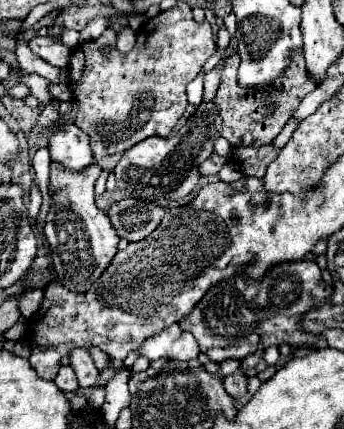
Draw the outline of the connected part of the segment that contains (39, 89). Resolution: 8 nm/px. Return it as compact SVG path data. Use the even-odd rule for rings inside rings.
M22 75L20 77L20 81L22 83L26 83L30 89L32 89L32 95L40 101L40 103L44 103L44 105L48 105L48 103L54 103L56 99L50 95L50 81L48 79L44 79L44 77L40 77L40 75Z

